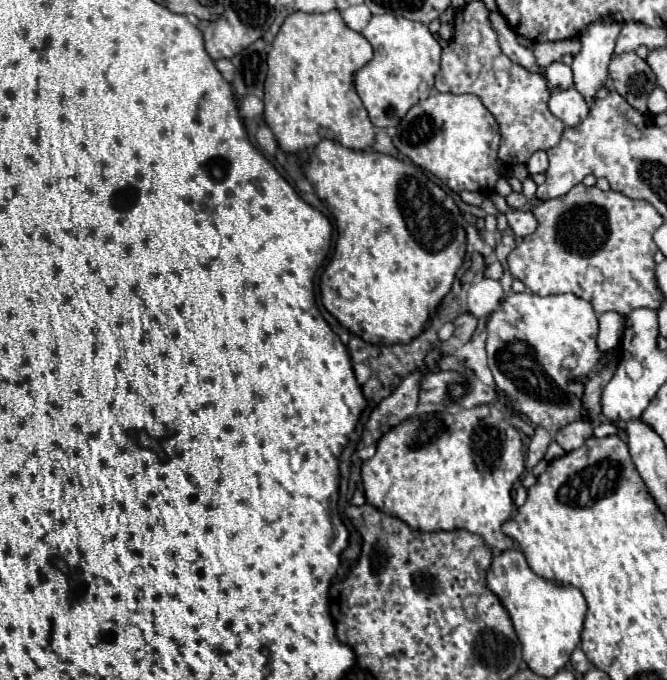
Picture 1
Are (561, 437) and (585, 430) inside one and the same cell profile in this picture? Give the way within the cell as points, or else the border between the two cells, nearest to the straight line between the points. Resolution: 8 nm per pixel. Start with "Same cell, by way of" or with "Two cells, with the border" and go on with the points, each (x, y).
Same cell, by way of (577, 428)

